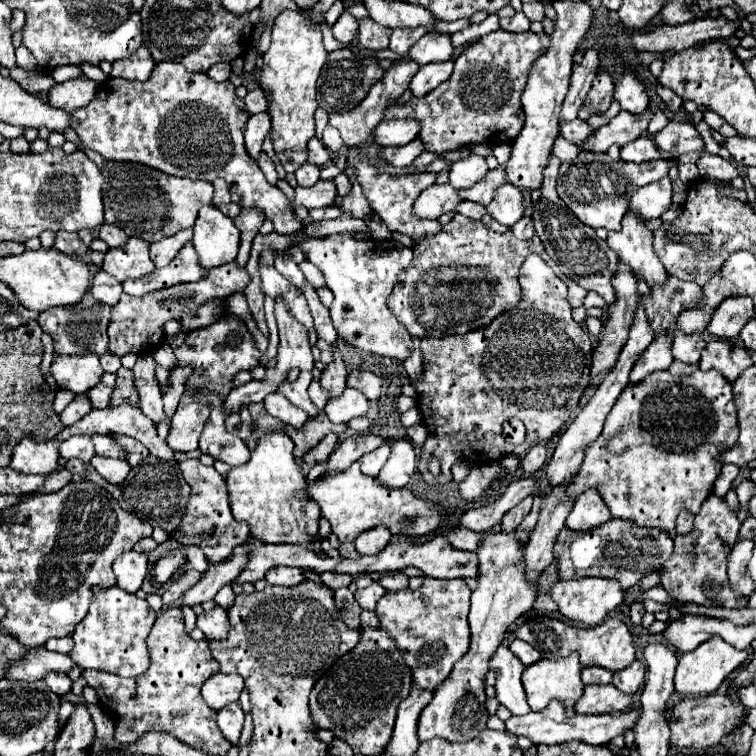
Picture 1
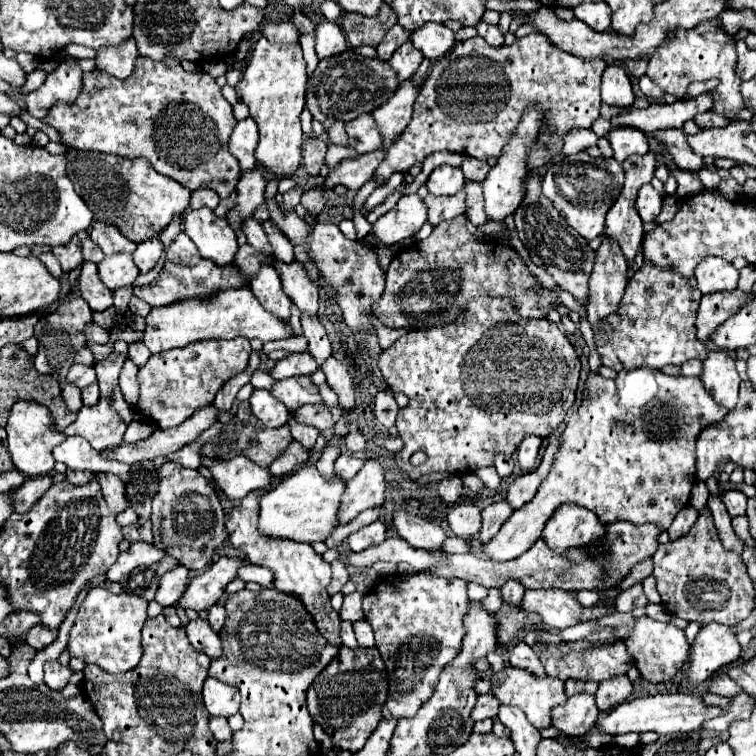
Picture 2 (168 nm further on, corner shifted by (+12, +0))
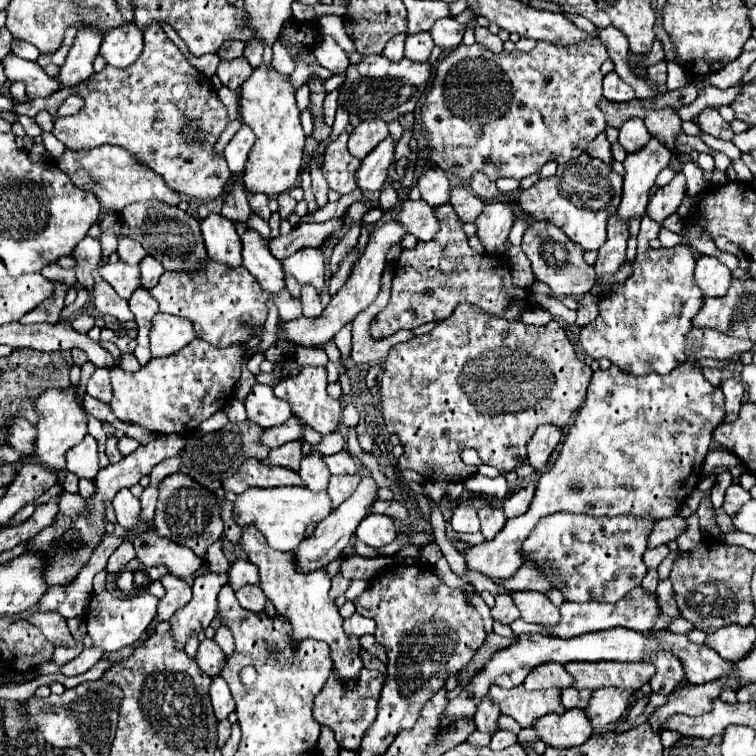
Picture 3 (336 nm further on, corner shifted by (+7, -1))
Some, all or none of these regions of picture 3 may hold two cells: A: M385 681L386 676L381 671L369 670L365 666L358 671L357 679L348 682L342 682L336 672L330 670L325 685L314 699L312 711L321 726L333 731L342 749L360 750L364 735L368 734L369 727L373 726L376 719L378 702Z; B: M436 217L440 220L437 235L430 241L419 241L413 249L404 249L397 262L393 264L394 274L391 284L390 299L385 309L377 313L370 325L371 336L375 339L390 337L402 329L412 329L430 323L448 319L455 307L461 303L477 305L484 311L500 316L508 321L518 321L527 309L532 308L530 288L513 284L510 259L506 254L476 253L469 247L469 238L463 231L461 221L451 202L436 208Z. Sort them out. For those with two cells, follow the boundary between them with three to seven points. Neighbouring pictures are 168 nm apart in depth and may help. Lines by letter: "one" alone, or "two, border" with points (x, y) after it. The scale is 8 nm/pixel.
A: one
B: one

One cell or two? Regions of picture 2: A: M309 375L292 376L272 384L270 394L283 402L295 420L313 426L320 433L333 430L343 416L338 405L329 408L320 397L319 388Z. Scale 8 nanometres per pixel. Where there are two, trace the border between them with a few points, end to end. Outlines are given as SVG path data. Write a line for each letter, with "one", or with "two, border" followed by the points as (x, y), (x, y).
A: two, border (323, 404), (308, 403), (290, 410)

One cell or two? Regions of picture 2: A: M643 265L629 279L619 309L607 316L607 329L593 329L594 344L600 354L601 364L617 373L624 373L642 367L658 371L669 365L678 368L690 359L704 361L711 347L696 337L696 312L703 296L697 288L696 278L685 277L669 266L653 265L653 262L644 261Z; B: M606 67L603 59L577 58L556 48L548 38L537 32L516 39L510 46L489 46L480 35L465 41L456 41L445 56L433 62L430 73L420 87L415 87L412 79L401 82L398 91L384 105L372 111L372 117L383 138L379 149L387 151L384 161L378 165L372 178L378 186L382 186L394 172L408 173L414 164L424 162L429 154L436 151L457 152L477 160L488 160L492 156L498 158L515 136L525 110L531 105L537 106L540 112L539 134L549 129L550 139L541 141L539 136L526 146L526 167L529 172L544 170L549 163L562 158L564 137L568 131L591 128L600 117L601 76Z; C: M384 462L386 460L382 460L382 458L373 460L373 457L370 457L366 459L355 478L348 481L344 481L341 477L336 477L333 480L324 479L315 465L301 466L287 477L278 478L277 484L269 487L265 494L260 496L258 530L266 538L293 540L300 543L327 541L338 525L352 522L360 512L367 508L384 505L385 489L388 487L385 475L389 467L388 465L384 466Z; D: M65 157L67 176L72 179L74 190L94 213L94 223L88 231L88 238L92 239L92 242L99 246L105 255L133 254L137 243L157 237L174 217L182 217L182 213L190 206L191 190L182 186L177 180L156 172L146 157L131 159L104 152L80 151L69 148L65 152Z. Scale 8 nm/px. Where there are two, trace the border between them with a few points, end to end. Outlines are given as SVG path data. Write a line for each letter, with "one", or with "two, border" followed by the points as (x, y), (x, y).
A: one
B: two, border (420, 87), (409, 121), (399, 137), (387, 150)
C: two, border (345, 481), (342, 495), (339, 498), (337, 525)
D: two, border (94, 222), (100, 220), (112, 223), (123, 235), (136, 243)

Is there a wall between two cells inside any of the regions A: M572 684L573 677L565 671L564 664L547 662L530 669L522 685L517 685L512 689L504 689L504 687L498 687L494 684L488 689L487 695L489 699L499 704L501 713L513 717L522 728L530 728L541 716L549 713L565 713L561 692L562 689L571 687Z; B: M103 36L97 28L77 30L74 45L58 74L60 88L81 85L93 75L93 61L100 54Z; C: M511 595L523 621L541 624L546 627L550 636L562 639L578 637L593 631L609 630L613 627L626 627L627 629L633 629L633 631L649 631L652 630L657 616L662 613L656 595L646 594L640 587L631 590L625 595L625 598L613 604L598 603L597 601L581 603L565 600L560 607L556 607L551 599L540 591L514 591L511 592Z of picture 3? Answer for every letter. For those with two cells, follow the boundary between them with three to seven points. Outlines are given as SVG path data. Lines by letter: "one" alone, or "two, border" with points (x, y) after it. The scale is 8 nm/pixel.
A: two, border (522, 683), (529, 689), (543, 689), (552, 686), (558, 686), (561, 689)
B: one
C: two, border (559, 607), (560, 620), (554, 626), (546, 627)

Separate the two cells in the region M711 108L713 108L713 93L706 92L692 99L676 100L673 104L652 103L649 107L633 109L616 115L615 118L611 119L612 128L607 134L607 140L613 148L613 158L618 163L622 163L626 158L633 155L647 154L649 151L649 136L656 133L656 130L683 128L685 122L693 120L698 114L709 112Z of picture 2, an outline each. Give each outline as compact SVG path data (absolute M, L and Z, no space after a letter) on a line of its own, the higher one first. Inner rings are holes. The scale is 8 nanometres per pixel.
M706 92L692 99L683 98L673 104L652 103L643 109L633 109L611 119L611 127L633 126L649 136L656 130L683 128L685 122L713 108L713 93Z
M617 126L611 128L607 134L607 140L613 148L613 158L618 163L624 162L626 158L633 155L647 154L649 151L648 139L649 135L633 129L633 126Z

